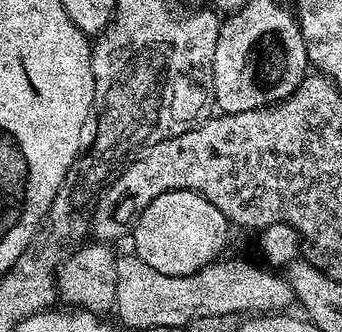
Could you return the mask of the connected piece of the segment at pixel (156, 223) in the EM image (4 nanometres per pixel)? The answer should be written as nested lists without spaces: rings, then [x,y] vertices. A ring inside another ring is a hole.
[[[168,190],[158,196],[142,212],[134,227],[134,253],[150,268],[166,272],[166,276],[186,276],[209,266],[225,253],[230,223],[210,200],[192,190]]]

